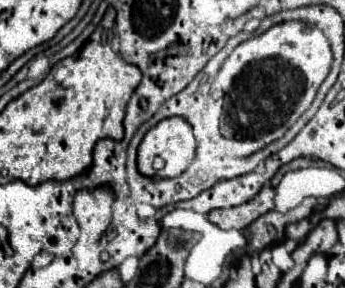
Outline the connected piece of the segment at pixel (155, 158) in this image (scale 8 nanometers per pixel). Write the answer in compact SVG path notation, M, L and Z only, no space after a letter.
M168 117L154 125L142 139L138 147L138 169L142 175L160 175L160 177L178 177L188 169L196 157L196 137L192 125L182 117Z

